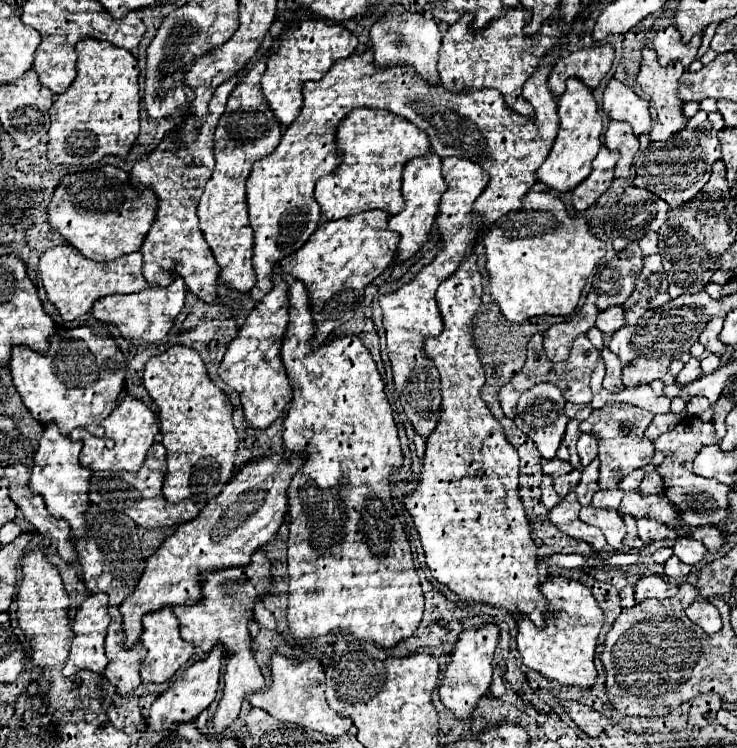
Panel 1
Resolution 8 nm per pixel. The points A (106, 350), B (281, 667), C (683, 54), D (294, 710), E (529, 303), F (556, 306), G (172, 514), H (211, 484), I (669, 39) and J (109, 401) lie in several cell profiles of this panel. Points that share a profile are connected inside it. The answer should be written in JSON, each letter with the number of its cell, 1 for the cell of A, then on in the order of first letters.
{"A":1,"B":2,"C":3,"D":2,"E":4,"F":4,"G":5,"H":6,"I":3,"J":1}

